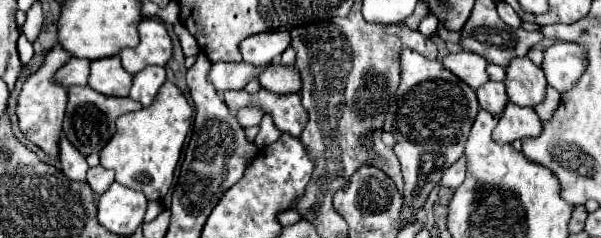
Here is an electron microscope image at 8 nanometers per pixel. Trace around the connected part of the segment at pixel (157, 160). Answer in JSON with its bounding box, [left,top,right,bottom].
[101,82,193,200]

